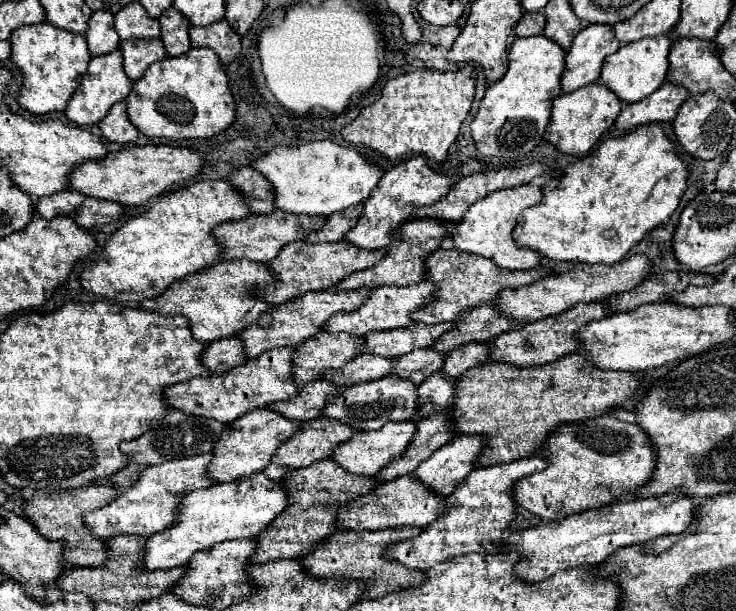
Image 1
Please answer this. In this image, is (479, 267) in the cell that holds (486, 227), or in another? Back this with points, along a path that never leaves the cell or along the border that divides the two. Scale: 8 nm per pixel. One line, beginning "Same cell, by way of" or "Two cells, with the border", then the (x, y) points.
Two cells, with the border (454, 248), (462, 252), (469, 252), (471, 255), (483, 256), (493, 260), (500, 268), (508, 270), (531, 270), (532, 268), (539, 267)

